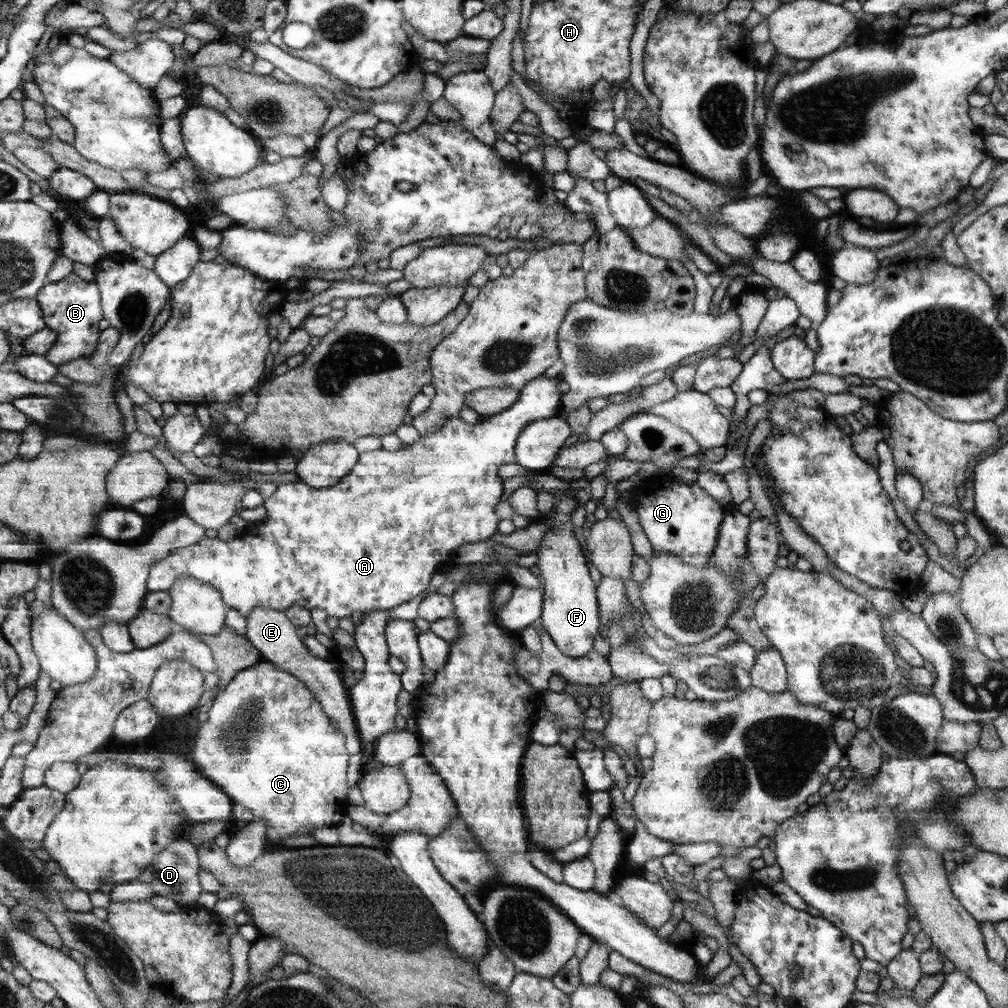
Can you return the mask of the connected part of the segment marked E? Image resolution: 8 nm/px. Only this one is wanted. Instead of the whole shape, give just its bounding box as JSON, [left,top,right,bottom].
[245,605,363,754]

